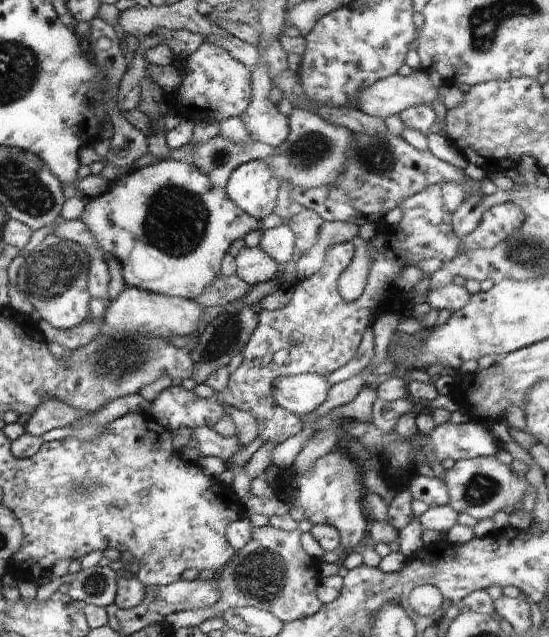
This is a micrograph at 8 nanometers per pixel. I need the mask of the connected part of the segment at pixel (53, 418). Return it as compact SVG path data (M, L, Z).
M46 399L30 417L24 420L24 428L26 433L41 437L49 430L71 426L89 414L77 411L62 401Z

